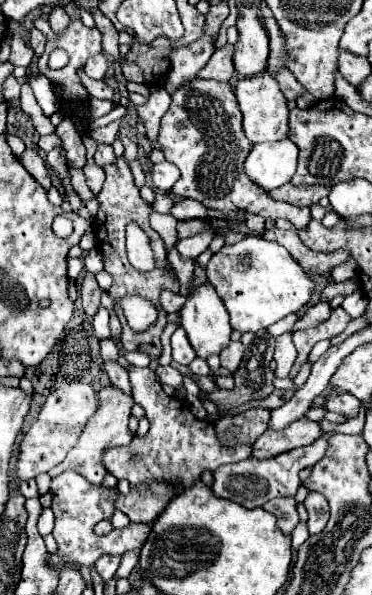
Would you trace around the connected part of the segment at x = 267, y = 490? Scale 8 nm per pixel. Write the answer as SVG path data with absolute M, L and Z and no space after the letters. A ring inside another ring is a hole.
M327 432L323 434L321 438L317 438L317 442L305 446L305 448L297 448L297 450L289 450L289 452L283 452L279 456L273 456L269 460L243 460L243 462L237 462L237 464L227 464L227 466L221 466L213 476L215 476L215 482L213 482L213 492L219 496L219 498L227 498L227 500L233 500L245 508L261 508L267 500L273 500L273 498L281 498L281 496L295 496L299 486L301 486L301 480L299 480L299 472L303 468L309 468L309 466L315 466L327 452L329 448L329 438L333 436L335 432Z

